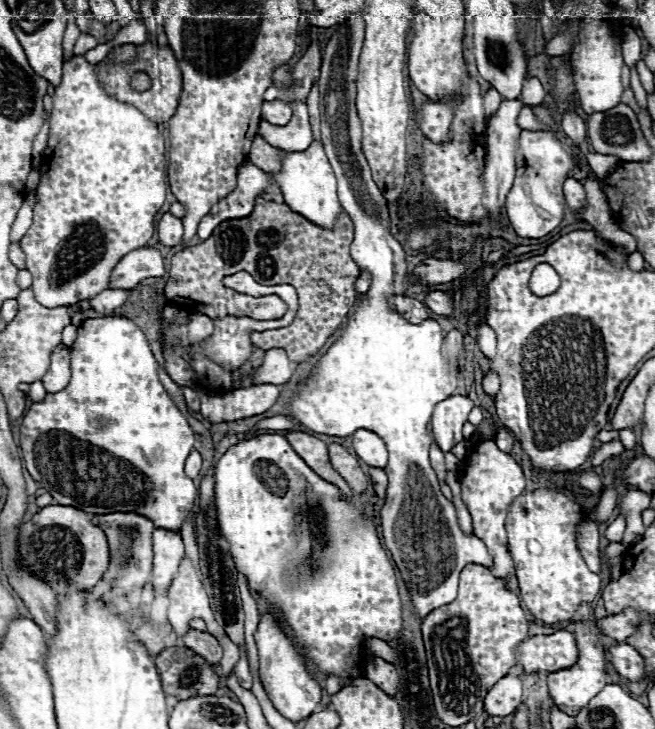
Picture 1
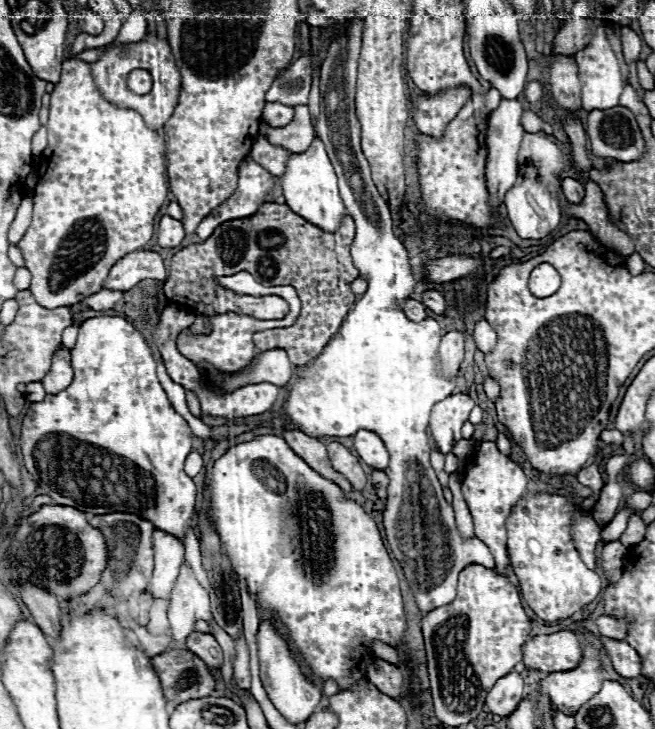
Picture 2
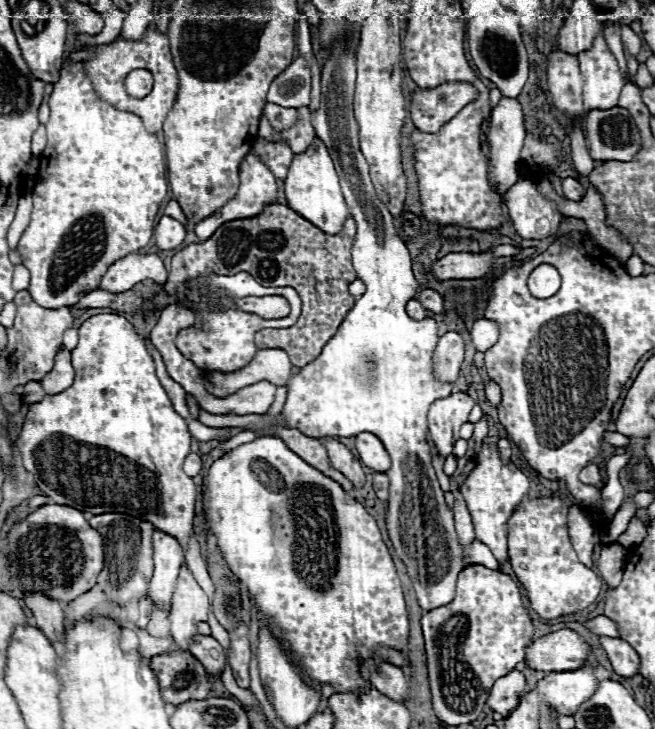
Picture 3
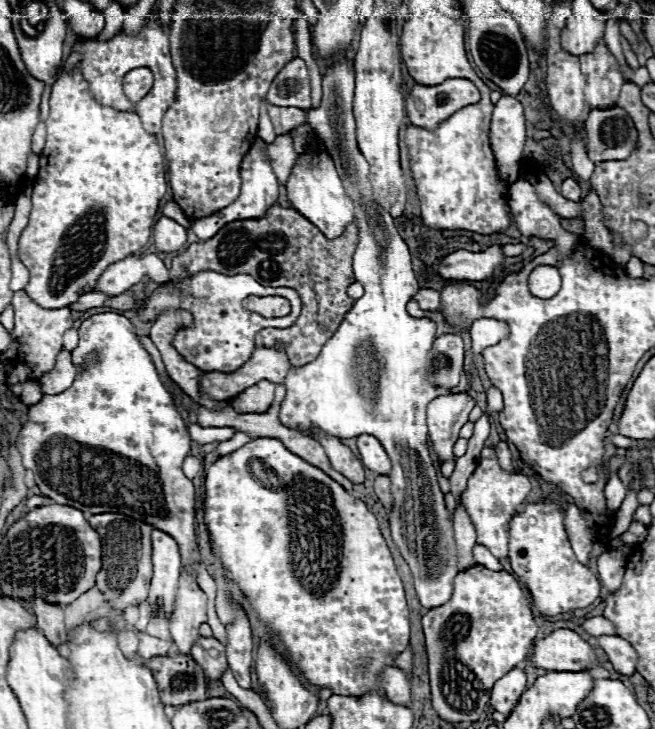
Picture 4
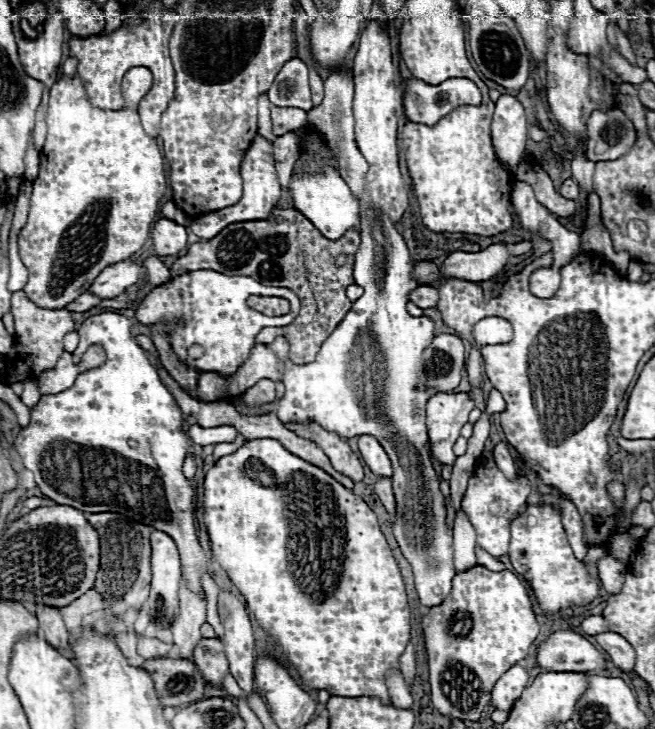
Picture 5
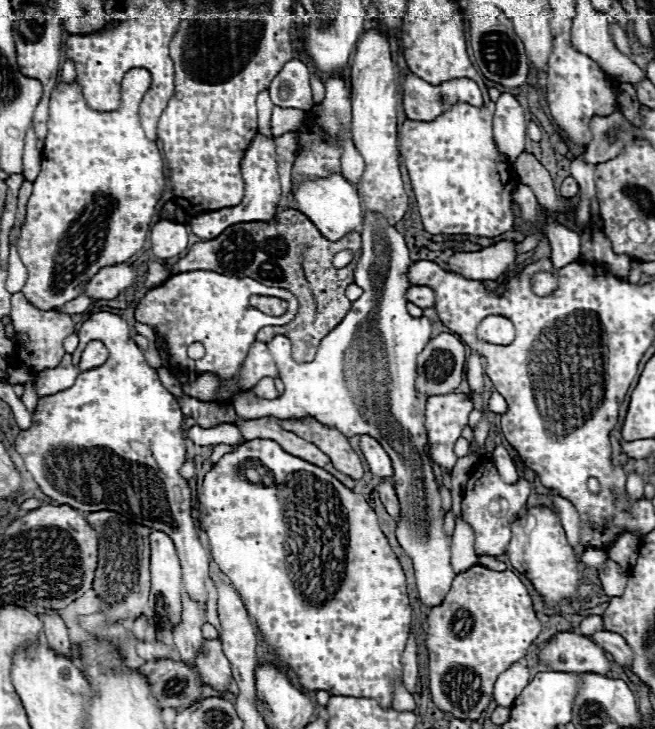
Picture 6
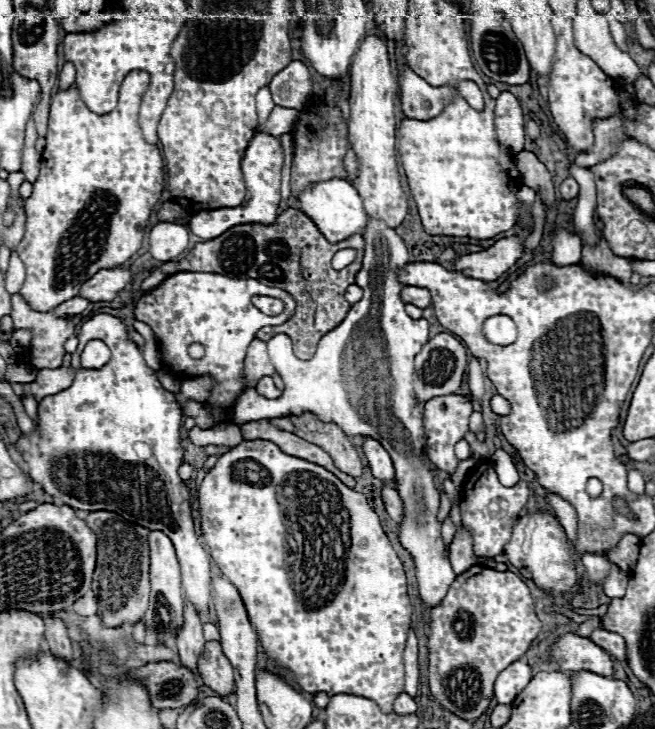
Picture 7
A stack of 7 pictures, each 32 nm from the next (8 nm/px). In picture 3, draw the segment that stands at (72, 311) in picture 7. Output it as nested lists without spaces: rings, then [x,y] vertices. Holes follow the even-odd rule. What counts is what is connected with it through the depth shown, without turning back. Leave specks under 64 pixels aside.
[[[96,290],[96,292],[90,292],[88,296],[82,296],[80,302],[72,308],[108,308],[108,304],[116,298],[116,294],[110,294],[110,292],[104,292],[104,290]]]

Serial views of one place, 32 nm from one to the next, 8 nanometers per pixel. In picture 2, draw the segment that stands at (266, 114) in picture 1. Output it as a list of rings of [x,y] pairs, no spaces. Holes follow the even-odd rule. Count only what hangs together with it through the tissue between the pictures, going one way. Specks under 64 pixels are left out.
[[[266,102],[262,118],[272,126],[272,128],[284,128],[294,120],[294,108],[278,104],[278,102]]]

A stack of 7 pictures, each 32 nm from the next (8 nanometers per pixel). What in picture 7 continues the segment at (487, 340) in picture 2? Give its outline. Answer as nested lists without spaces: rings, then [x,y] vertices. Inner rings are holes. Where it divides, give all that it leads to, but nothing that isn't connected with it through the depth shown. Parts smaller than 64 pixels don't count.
[[[502,314],[488,318],[484,322],[482,332],[488,340],[492,340],[498,345],[509,345],[510,342],[516,340],[516,324],[512,320],[508,320],[506,316],[502,316]]]

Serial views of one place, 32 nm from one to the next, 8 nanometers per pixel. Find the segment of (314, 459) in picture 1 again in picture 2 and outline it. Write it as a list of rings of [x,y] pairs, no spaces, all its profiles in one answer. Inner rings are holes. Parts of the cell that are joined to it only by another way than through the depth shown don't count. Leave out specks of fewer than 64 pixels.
[[[284,428],[282,430],[282,438],[288,442],[288,446],[300,456],[304,458],[304,462],[308,466],[312,466],[316,472],[320,472],[322,476],[326,476],[328,480],[336,482],[346,494],[352,490],[352,486],[348,484],[348,480],[344,476],[340,476],[340,472],[336,472],[332,466],[330,466],[330,460],[328,460],[328,454],[326,454],[326,446],[318,440],[318,438],[309,437],[306,434],[302,434],[300,430],[288,430]]]

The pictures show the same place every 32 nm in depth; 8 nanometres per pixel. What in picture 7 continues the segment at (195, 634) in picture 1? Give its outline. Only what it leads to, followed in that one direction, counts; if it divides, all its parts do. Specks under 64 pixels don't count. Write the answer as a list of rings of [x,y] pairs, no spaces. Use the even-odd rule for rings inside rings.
[[[206,642],[204,654],[198,660],[198,672],[206,686],[210,686],[220,696],[234,692],[234,674],[230,660],[222,654],[220,642]]]

